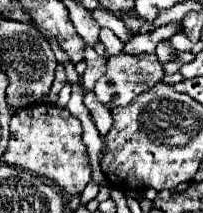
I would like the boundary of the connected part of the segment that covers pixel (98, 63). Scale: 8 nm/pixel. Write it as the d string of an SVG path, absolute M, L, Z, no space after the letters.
M91 46L85 48L85 62L87 62L87 70L83 74L83 88L85 90L93 90L95 82L105 74L107 70L107 58L99 56Z

